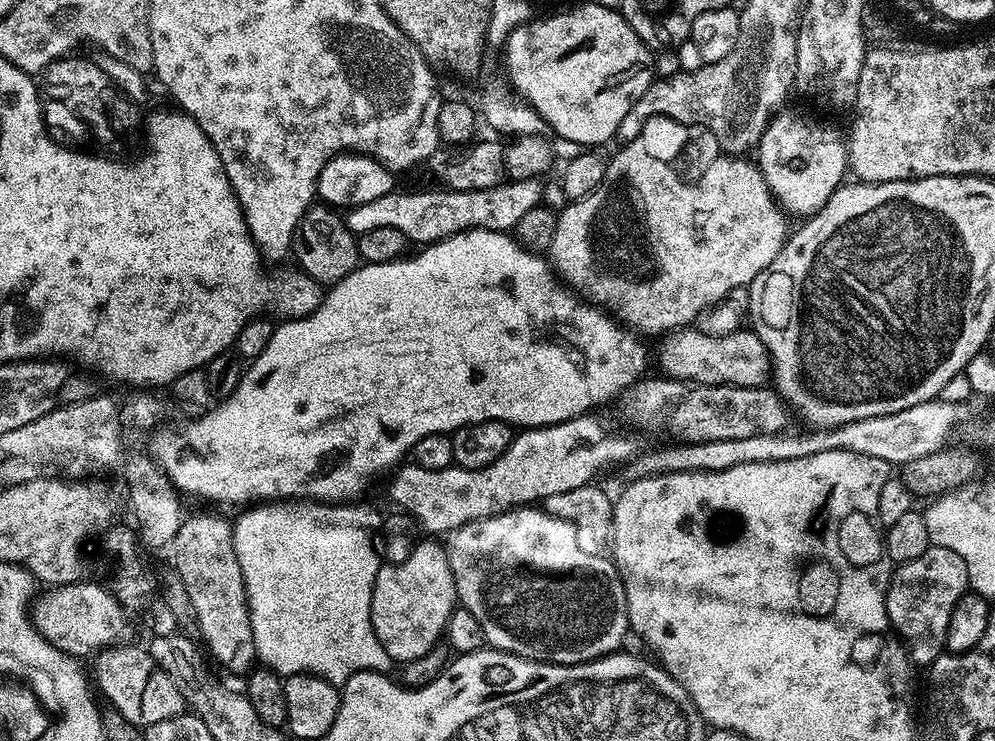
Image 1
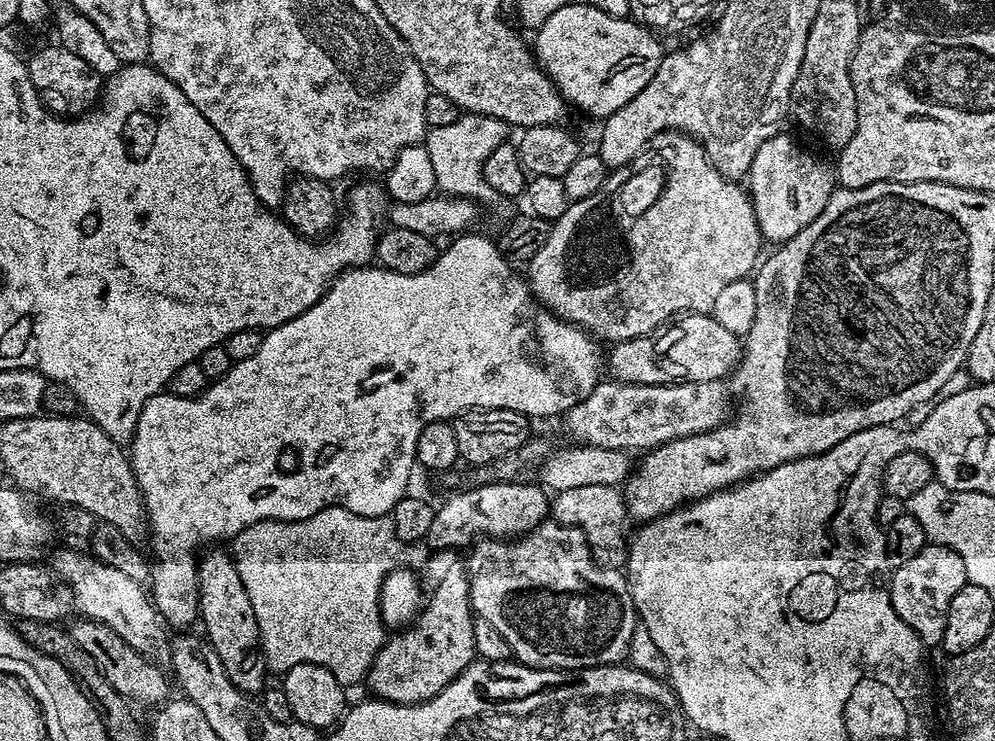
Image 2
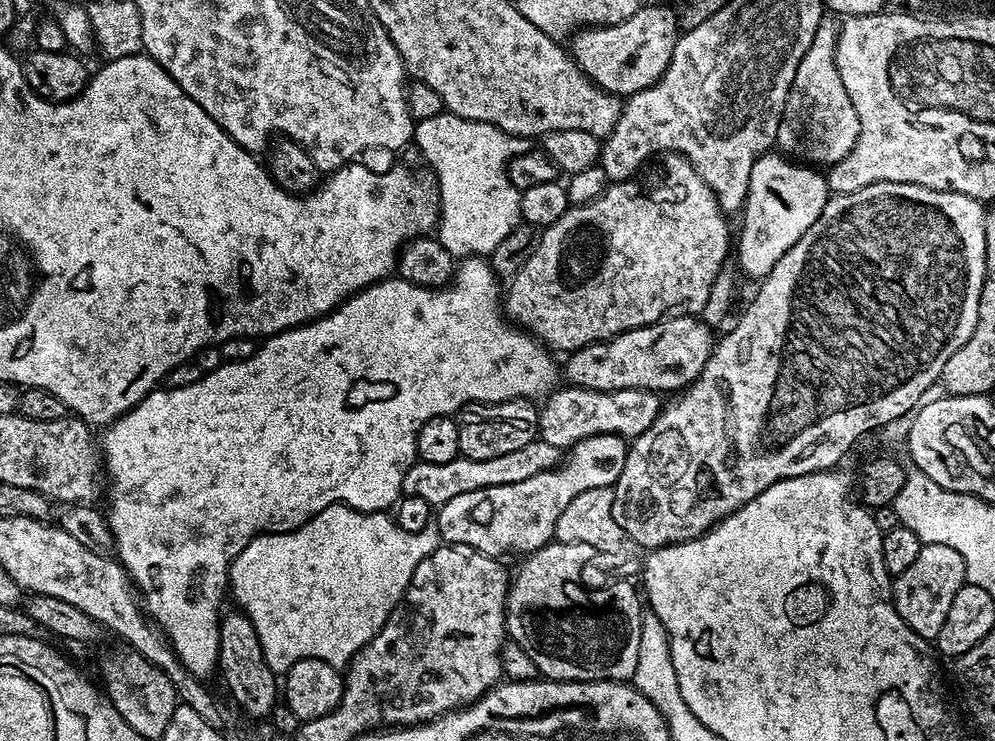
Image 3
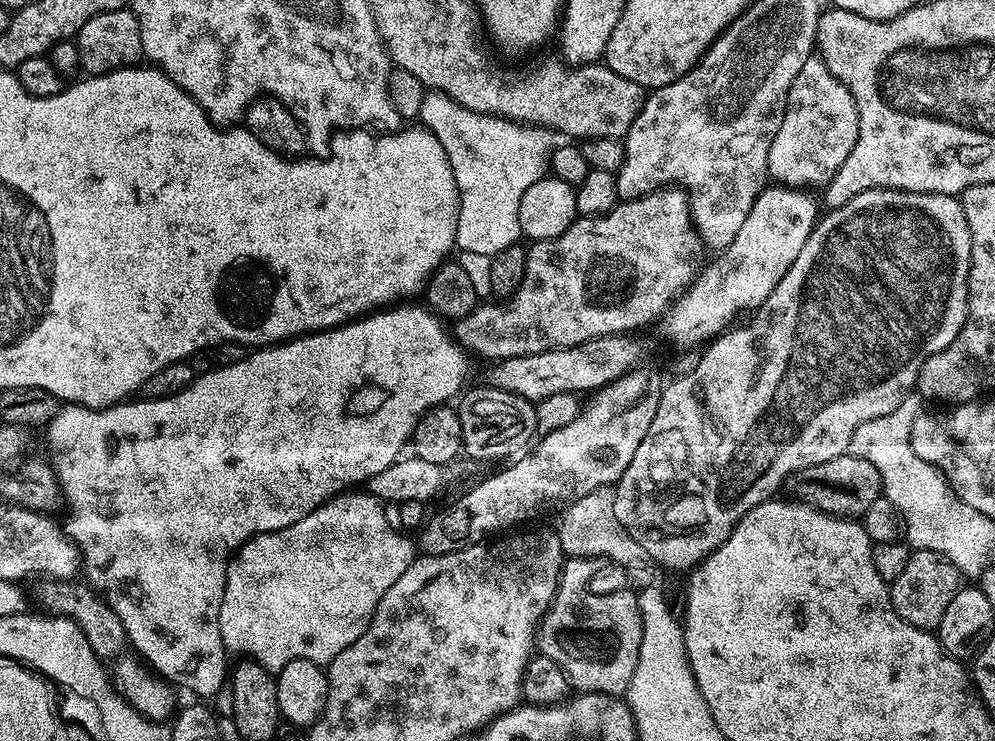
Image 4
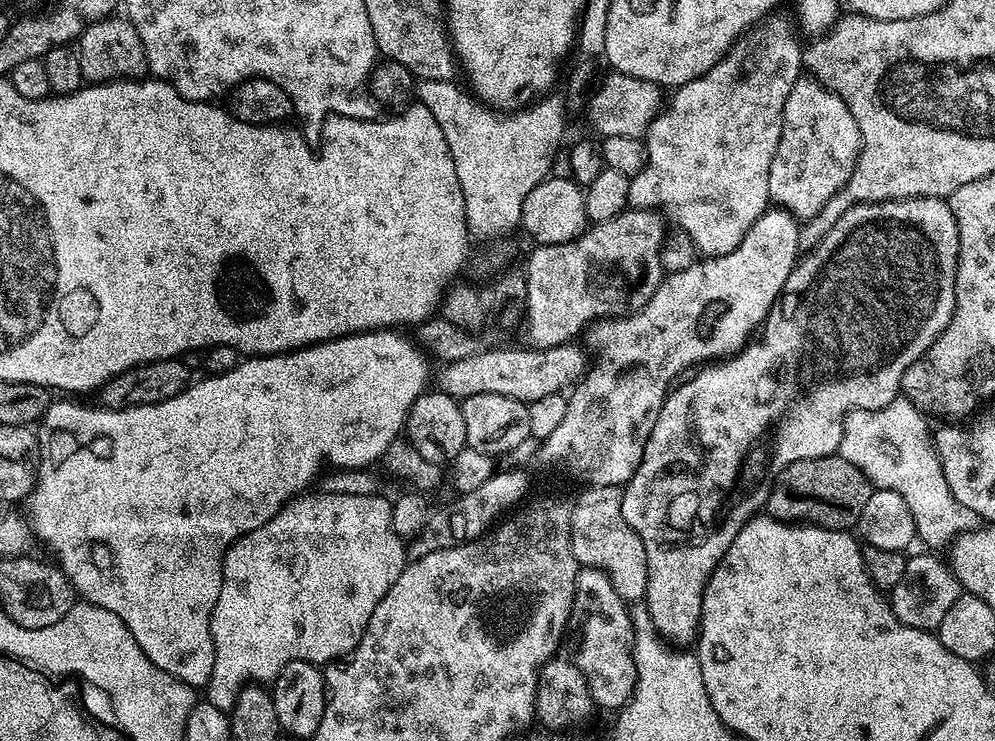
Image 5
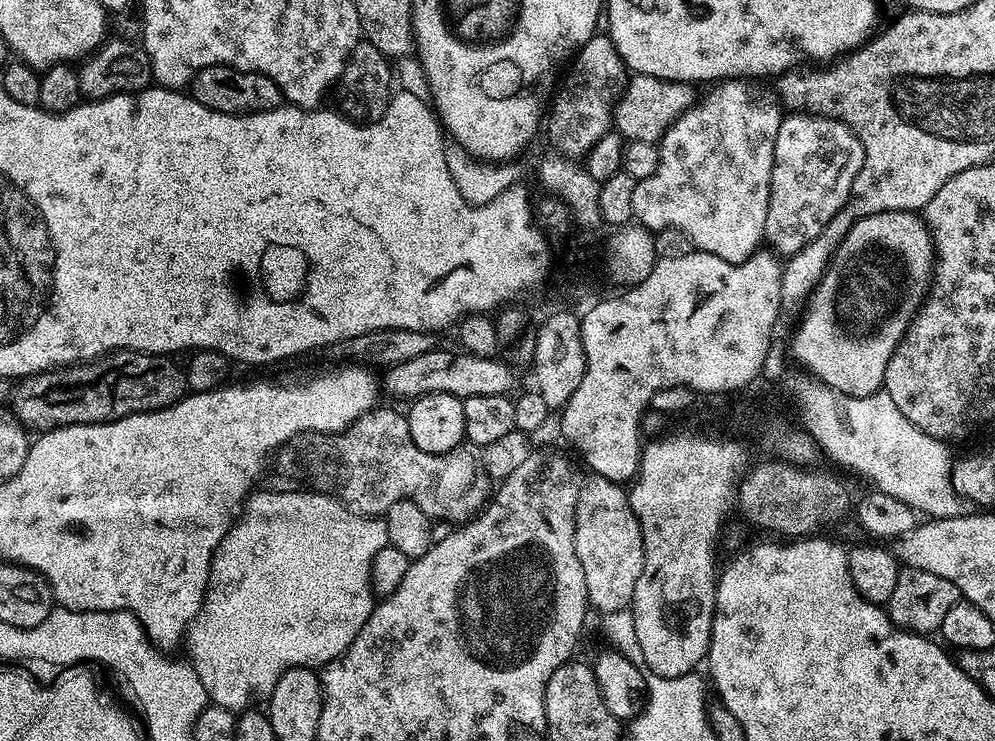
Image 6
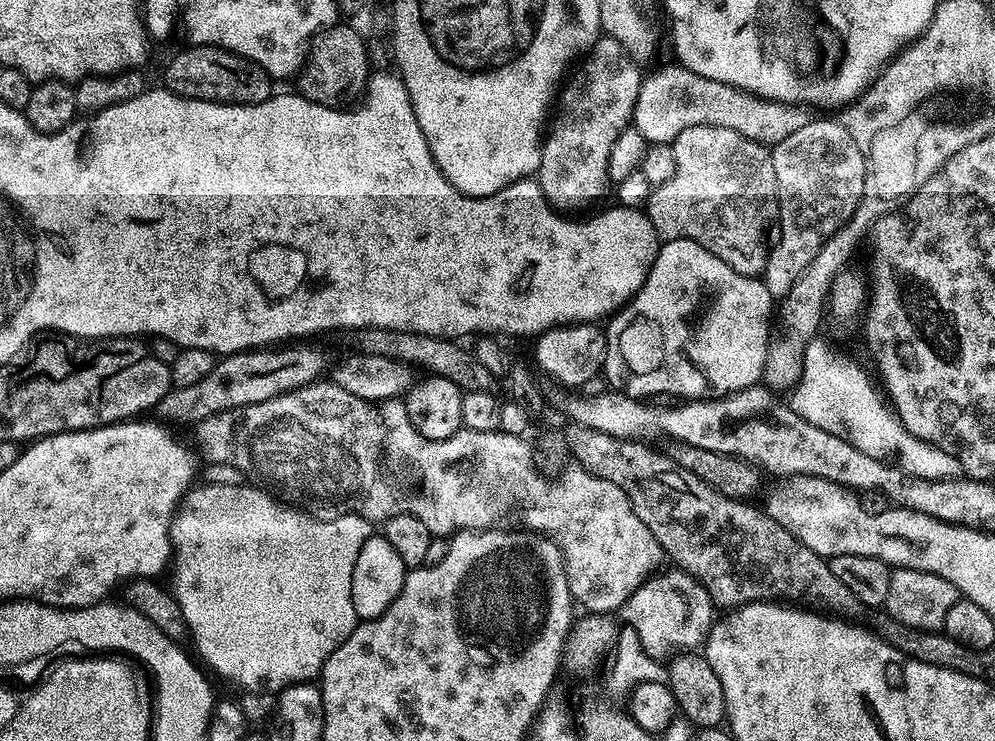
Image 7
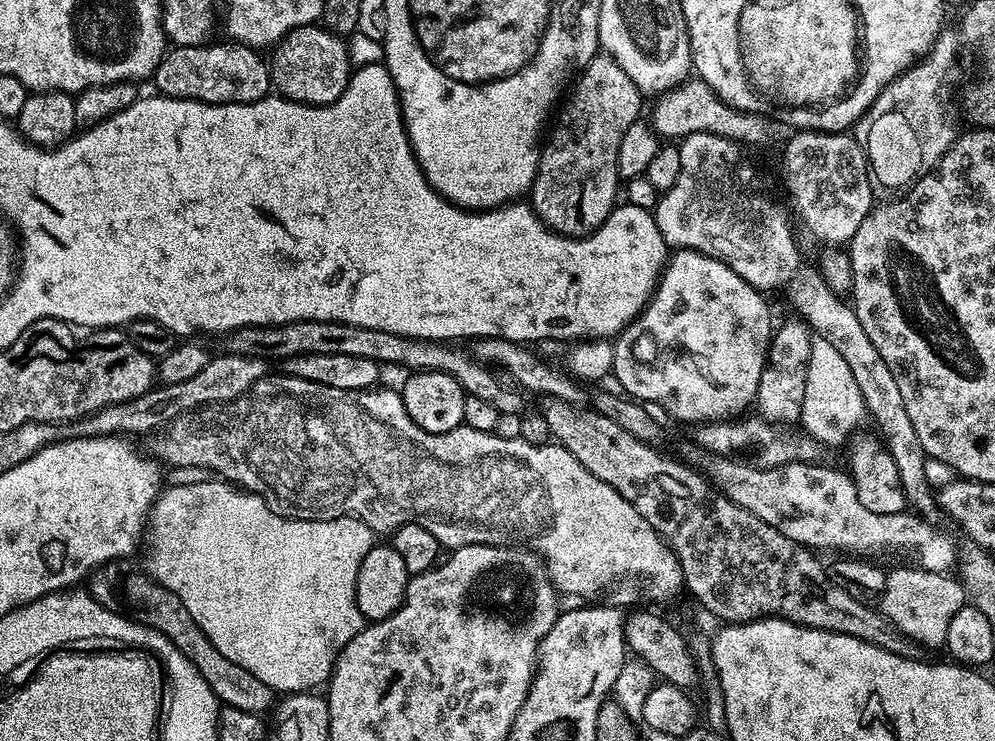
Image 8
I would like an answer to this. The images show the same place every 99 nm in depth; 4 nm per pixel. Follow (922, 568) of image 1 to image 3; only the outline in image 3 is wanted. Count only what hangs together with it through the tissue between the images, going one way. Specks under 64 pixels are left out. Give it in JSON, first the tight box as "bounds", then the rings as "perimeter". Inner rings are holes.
{"bounds":[892,544,966,641],"perimeter":[[[921,544],[918,550],[918,558],[914,558],[914,563],[907,570],[902,570],[892,581],[892,601],[906,626],[914,630],[922,639],[935,641],[938,630],[942,630],[942,625],[946,622],[946,613],[954,603],[954,597],[958,595],[958,590],[966,583],[966,562],[962,562],[962,554],[958,550],[953,550],[950,546],[941,544]]]}

